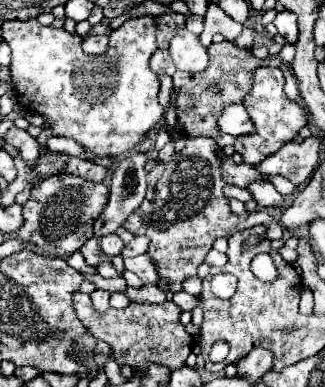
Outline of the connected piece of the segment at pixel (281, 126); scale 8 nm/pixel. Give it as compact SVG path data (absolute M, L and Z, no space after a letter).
M262 66L256 68L254 78L252 78L252 88L248 92L248 96L244 96L244 108L250 114L256 132L250 136L240 136L236 138L236 152L242 154L244 162L250 166L258 166L266 156L270 156L274 150L280 150L286 142L290 142L298 130L302 126L308 124L308 114L304 108L300 108L296 102L290 102L284 96L284 74L280 68L270 68L270 66Z

